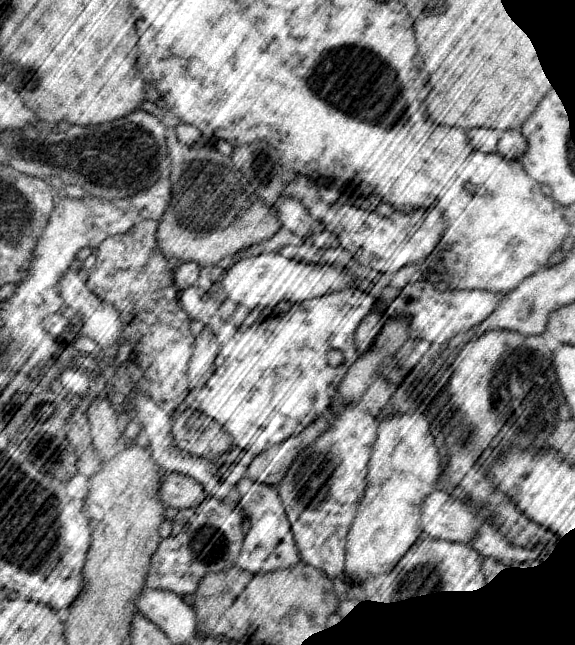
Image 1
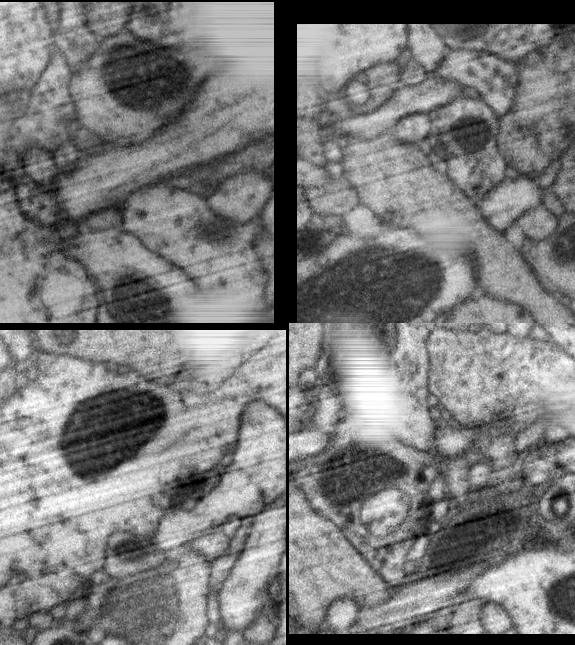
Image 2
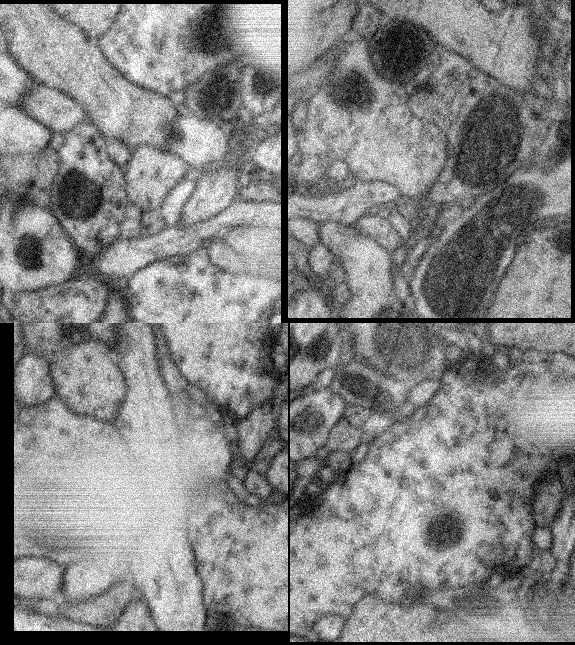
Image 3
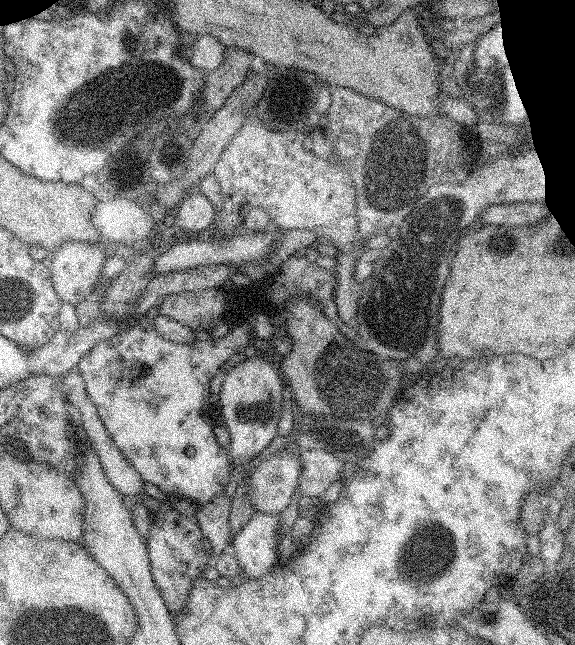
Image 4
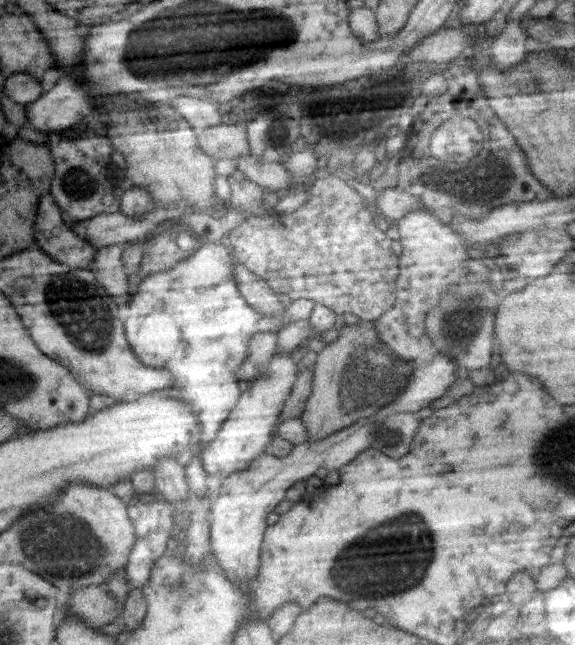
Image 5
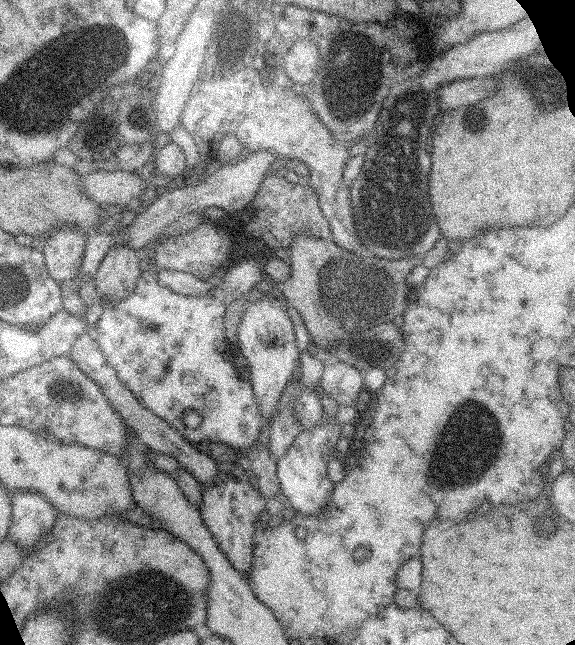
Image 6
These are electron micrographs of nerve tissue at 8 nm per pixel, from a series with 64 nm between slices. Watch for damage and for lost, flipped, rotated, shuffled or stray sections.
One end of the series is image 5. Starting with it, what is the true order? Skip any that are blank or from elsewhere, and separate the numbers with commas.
5, 2, 1, 6, 4, 3

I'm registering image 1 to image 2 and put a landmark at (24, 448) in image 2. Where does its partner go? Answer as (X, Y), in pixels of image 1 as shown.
(308, 18)

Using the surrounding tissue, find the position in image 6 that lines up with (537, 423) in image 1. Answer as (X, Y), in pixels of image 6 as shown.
(122, 618)

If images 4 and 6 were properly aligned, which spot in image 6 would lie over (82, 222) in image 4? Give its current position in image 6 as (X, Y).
(60, 196)

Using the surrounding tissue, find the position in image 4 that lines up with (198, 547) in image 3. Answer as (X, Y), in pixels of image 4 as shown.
(184, 638)

